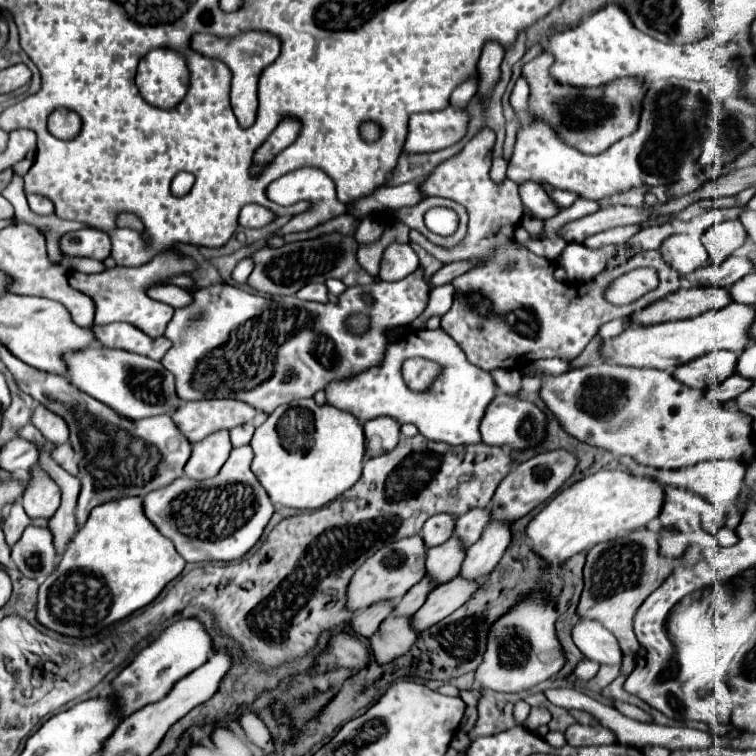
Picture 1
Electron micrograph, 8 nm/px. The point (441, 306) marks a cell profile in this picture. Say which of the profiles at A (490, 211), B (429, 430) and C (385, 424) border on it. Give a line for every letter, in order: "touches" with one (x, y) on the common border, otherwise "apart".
A: touches (452, 301)
B: touches (416, 329)
C: apart

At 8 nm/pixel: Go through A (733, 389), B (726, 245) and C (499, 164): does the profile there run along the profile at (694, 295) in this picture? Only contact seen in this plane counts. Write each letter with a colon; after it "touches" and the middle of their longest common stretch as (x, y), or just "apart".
A: apart
B: apart
C: apart

